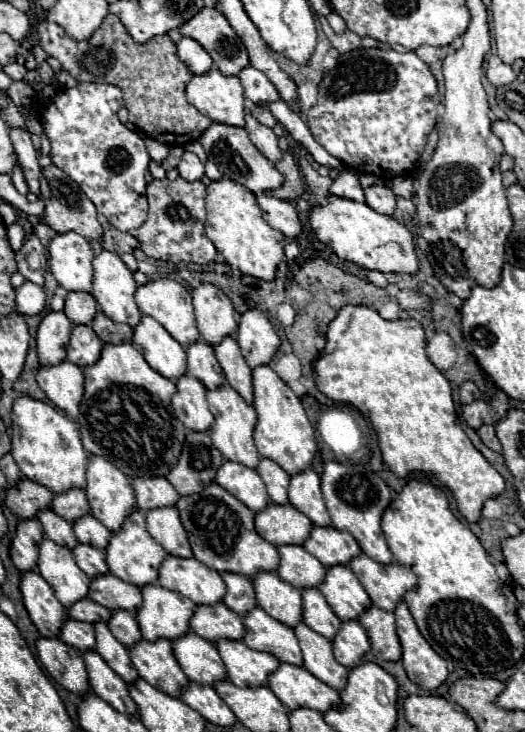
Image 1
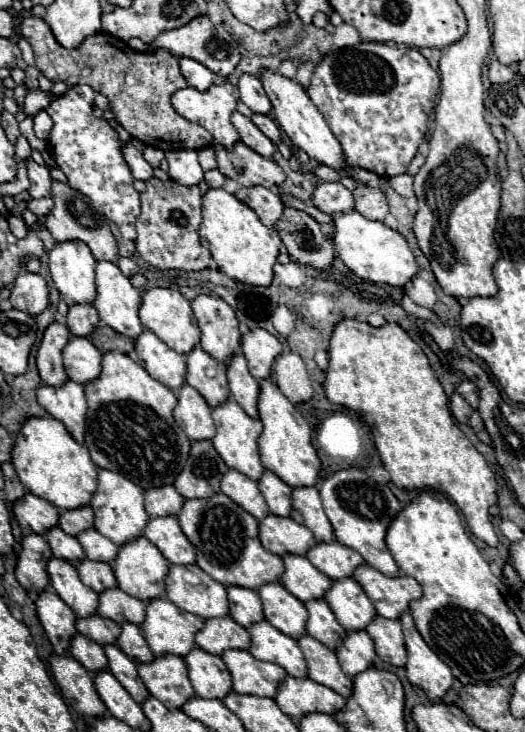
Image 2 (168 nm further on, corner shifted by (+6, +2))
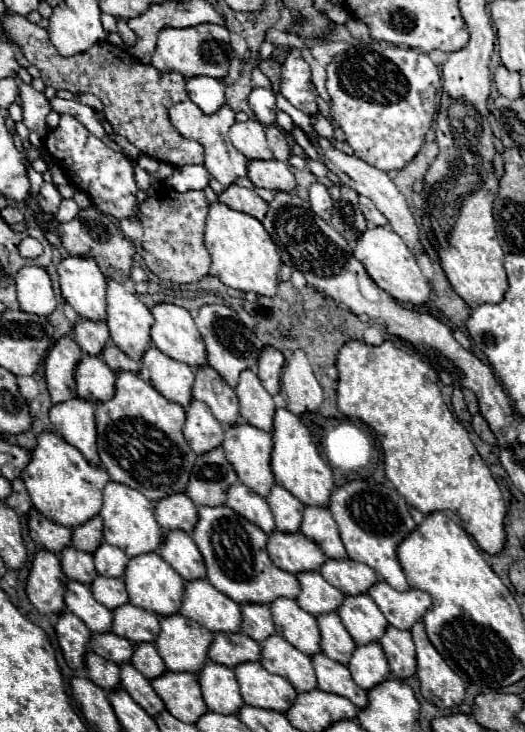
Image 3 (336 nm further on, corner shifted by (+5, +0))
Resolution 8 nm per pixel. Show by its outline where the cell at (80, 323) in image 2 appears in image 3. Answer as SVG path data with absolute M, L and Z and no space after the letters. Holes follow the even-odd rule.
M83 319L79 325L75 325L73 333L75 333L75 343L83 349L83 353L93 357L101 355L101 351L105 349L105 343L109 341L109 329L107 329L107 323L103 321Z

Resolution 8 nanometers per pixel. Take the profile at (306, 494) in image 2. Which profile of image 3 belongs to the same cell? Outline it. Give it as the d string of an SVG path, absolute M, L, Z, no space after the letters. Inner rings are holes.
M305 507L301 533L313 539L329 559L345 559L345 547L341 543L337 523L323 507Z

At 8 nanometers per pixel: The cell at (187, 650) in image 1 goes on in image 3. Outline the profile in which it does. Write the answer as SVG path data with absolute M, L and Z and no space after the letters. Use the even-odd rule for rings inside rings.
M209 661L199 673L199 683L203 699L211 711L221 715L237 715L243 707L243 697L233 669Z

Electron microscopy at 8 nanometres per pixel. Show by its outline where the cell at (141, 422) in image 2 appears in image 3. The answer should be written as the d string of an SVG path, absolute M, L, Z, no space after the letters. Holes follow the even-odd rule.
M117 373L115 385L115 397L107 403L99 403L95 409L99 431L97 447L105 471L113 481L137 489L151 501L183 493L189 481L189 471L197 459L181 433L185 425L183 407L167 401L135 373Z

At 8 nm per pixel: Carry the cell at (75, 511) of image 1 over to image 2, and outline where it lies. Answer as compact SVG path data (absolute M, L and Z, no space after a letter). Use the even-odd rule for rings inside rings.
M88 505L60 511L58 527L68 535L78 535L80 531L84 531L92 525L94 525L94 517L92 517L92 509Z

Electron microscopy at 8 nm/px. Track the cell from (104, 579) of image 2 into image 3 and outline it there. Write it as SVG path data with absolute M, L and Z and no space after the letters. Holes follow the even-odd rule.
M99 575L91 583L91 591L93 591L93 597L103 607L107 607L109 611L113 611L113 607L121 607L121 603L127 603L129 601L129 595L125 591L123 579L113 579L113 577Z

